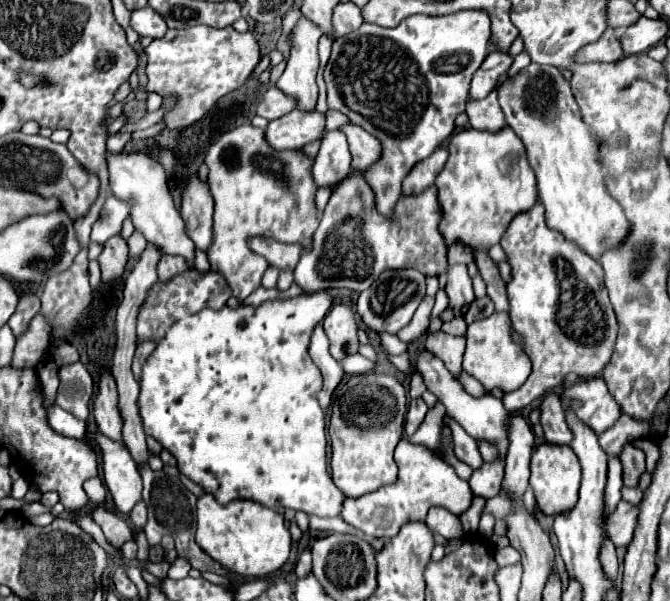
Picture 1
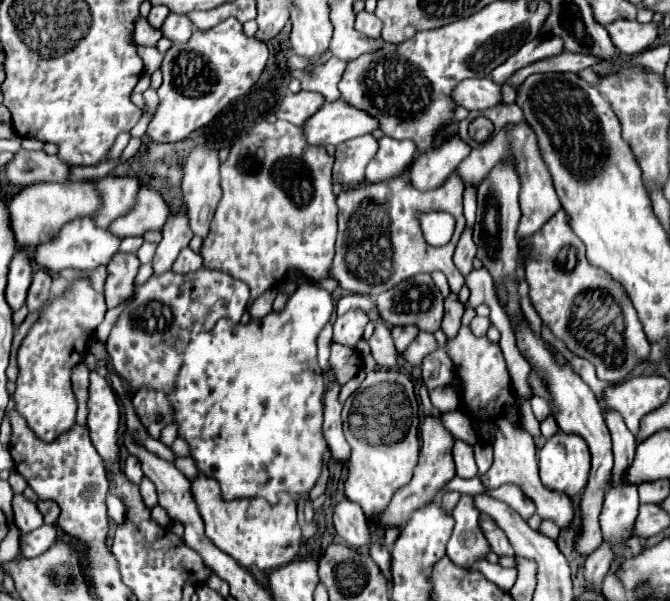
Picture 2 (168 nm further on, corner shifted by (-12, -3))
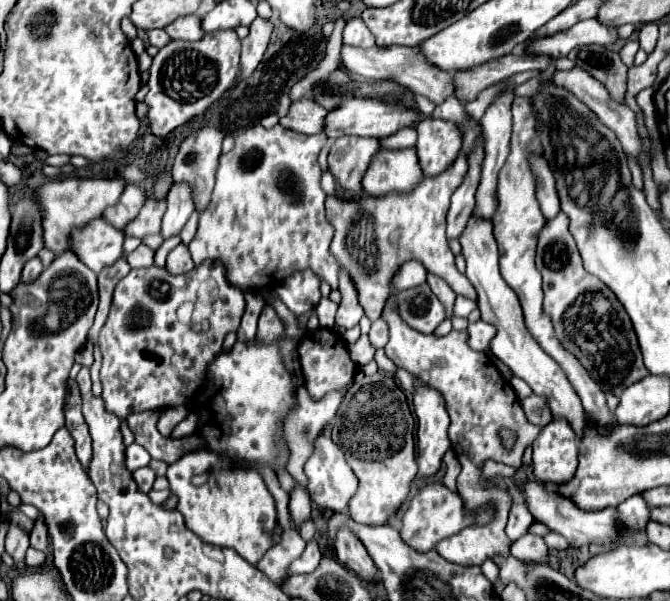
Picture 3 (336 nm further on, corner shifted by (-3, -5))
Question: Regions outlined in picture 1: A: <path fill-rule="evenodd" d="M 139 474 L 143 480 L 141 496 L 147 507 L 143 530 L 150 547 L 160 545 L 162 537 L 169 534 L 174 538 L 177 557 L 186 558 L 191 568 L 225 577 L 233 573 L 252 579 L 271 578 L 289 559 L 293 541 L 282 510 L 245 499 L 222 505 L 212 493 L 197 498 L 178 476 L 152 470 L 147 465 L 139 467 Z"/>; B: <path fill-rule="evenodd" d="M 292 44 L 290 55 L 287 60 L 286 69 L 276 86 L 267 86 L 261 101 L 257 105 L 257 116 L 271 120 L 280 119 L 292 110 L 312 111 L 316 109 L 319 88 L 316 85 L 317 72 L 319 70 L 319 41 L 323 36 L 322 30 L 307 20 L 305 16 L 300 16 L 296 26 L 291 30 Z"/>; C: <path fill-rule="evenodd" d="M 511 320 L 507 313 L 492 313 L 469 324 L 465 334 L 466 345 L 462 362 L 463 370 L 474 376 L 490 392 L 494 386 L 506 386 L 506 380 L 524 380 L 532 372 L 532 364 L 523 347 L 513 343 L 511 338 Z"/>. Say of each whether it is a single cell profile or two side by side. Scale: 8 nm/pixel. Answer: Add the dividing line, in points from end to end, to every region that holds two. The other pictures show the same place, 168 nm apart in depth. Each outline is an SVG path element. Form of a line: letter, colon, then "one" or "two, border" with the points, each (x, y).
A: two, border (197, 498), (195, 504), (195, 541), (213, 559), (231, 572)
B: two, border (275, 86), (291, 96), (296, 101), (297, 108)
C: one

